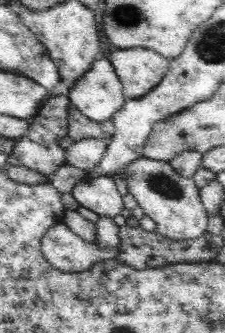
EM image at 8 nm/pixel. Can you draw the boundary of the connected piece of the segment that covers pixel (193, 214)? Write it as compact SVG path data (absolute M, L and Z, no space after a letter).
M145 157L133 161L123 171L127 175L128 192L144 210L144 214L154 220L157 233L173 240L199 238L205 234L209 214L193 177L185 178L175 172L168 162Z

